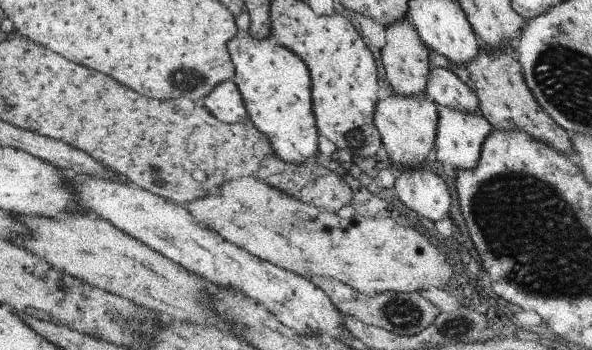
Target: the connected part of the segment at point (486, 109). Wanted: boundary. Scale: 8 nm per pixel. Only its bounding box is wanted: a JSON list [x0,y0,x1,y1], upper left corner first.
[428,42,572,157]

